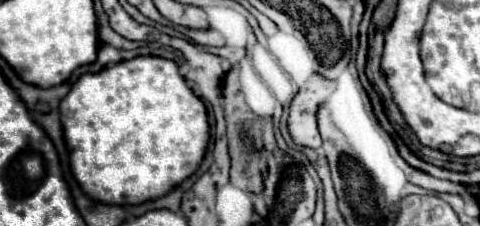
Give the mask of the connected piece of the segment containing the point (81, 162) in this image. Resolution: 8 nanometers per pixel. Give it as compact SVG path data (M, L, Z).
M150 55L148 57L134 57L130 61L120 61L116 65L110 65L106 69L102 69L100 73L82 75L74 83L70 93L62 99L60 117L62 117L62 127L64 127L64 139L66 139L66 145L70 149L70 167L72 167L74 177L78 179L78 183L82 185L86 195L90 195L96 201L110 203L110 205L138 205L138 203L152 201L152 199L166 195L168 191L178 187L186 177L190 177L200 167L200 161L206 153L208 139L210 139L210 125L208 125L208 115L206 115L204 103L186 85L184 77L178 73L178 65L170 59L164 59L164 57L150 57Z

